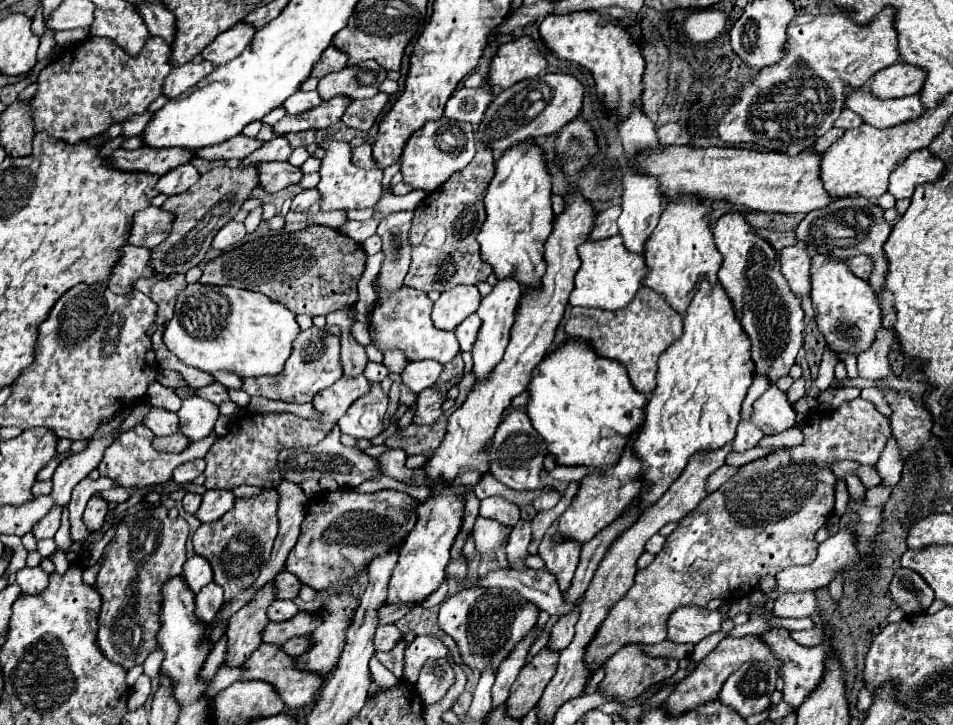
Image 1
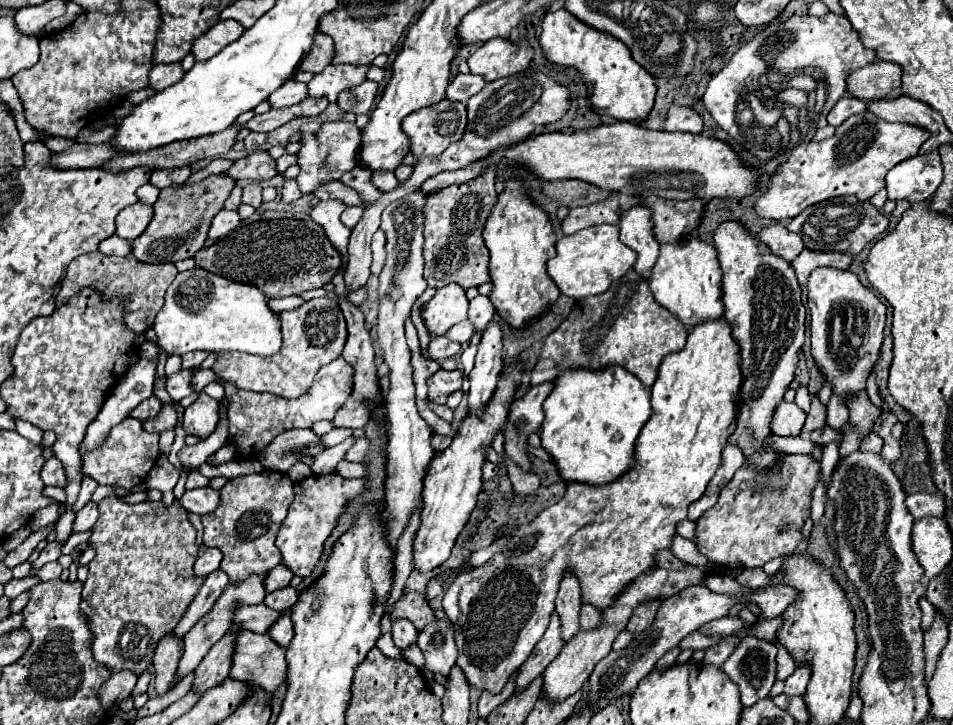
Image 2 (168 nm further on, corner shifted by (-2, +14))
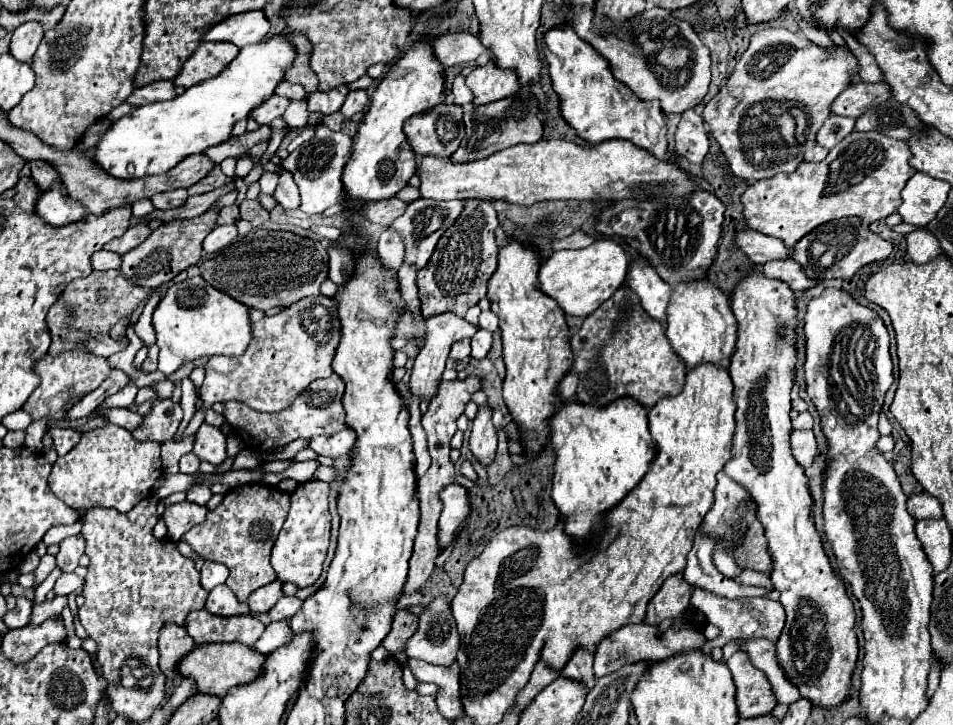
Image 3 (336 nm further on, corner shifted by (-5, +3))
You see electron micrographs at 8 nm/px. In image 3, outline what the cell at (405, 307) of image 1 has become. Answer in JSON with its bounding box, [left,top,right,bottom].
[471,329,491,359]

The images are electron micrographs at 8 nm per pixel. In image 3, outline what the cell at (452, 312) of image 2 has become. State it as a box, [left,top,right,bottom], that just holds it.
[411,313,477,399]

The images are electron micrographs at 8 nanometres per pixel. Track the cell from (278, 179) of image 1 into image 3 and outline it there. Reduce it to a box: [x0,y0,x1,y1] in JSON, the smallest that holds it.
[141,183,235,223]

